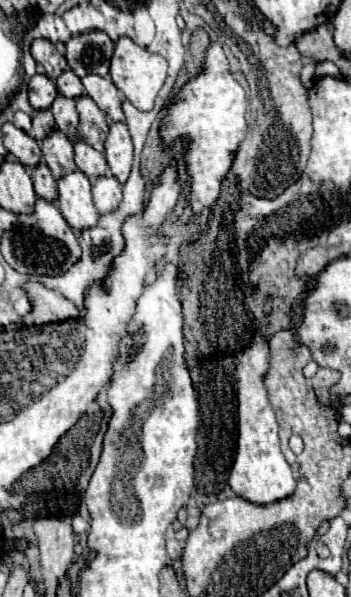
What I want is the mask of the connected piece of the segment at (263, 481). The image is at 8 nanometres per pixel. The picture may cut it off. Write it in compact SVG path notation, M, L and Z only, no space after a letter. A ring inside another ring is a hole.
M257 332L251 344L241 352L235 368L237 402L239 402L237 406L239 438L237 438L235 464L229 474L229 486L239 496L255 504L269 504L269 502L287 498L295 492L295 484L297 484L293 470L279 448L279 436L277 436L279 424L263 384L267 370L269 370L269 344L267 344L267 338Z

